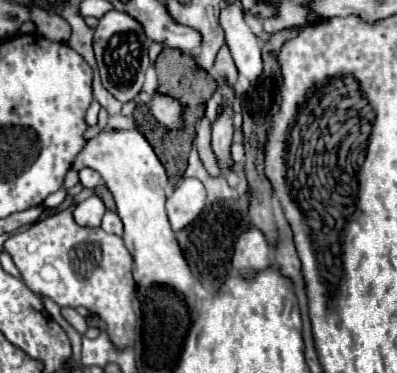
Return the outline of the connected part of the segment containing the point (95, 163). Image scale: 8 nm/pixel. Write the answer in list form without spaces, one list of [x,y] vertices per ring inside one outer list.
[[[104,127],[94,139],[86,141],[84,149],[74,159],[72,169],[80,171],[90,167],[100,173],[106,187],[116,201],[116,213],[124,223],[124,245],[134,257],[134,281],[138,287],[150,287],[154,283],[172,285],[176,291],[184,293],[194,285],[188,263],[174,239],[170,229],[164,201],[168,189],[168,177],[158,161],[152,145],[136,129],[112,129]]]

